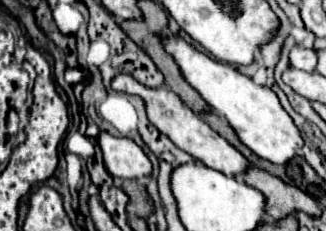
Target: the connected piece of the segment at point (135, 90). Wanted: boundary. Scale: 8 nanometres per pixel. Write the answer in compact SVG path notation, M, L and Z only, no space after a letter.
M122 72L122 74L113 78L110 87L115 91L142 98L146 102L148 120L154 122L154 126L162 134L166 134L178 148L182 148L184 152L188 152L190 156L194 156L196 160L200 160L208 168L214 168L214 170L218 170L218 172L222 172L226 176L240 176L240 174L246 172L248 160L232 144L228 144L220 134L216 134L196 112L192 112L168 86L163 85L156 89L148 88L139 83L130 74Z

